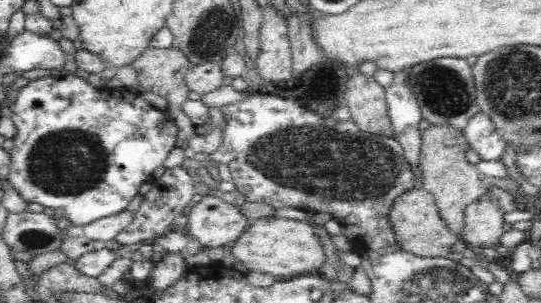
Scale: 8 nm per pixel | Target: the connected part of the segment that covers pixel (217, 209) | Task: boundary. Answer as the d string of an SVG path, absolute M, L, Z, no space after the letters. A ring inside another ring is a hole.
M209 195L202 197L188 218L183 231L188 241L197 240L202 247L210 248L230 245L248 223L238 208Z

